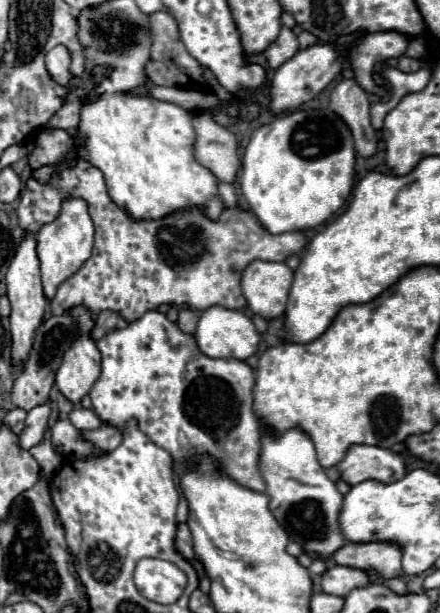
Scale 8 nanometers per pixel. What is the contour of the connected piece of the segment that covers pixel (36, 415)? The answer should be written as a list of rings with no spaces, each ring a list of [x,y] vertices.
[[[41,405],[41,407],[35,407],[27,413],[27,421],[25,421],[25,431],[21,431],[19,435],[19,445],[21,449],[29,451],[31,447],[35,447],[41,439],[43,439],[43,433],[47,429],[47,421],[49,421],[49,405]]]

